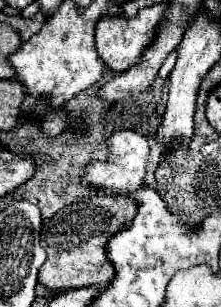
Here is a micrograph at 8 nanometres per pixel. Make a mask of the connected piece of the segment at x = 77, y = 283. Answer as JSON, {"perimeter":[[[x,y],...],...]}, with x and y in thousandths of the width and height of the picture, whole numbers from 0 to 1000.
{"perimeter":[[[407,622],[371,655],[281,655],[271,635],[271,674],[235,681],[244,700],[226,713],[190,713],[190,798],[217,824],[208,857],[181,870],[172,915],[226,941],[344,941],[389,928],[462,928],[516,909],[516,870],[498,863],[480,837],[480,798],[507,765],[552,752],[561,739],[588,739],[606,694],[624,687],[624,661],[606,648],[579,648],[570,635],[498,635],[471,622]]]}

